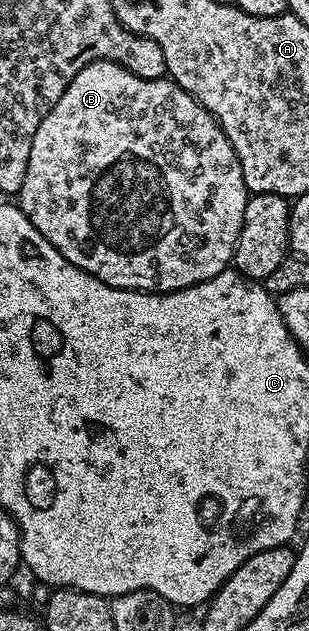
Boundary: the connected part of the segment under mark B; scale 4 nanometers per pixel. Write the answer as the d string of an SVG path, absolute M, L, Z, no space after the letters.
M95 60L90 66L74 74L62 98L58 98L58 102L54 102L46 118L42 118L34 134L34 142L30 146L30 162L26 166L26 178L18 193L18 206L38 230L38 234L42 234L42 238L46 238L46 242L50 242L50 246L57 248L74 266L86 270L86 274L106 282L106 286L111 288L159 294L177 292L179 288L189 288L206 282L232 264L232 255L236 252L238 234L242 230L249 195L246 182L242 178L238 154L234 154L230 138L226 138L220 123L195 98L186 94L182 86L178 86L170 78L138 78L138 74L126 70L112 60Z

